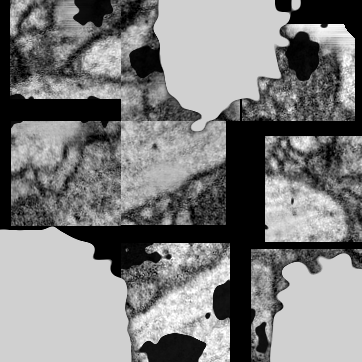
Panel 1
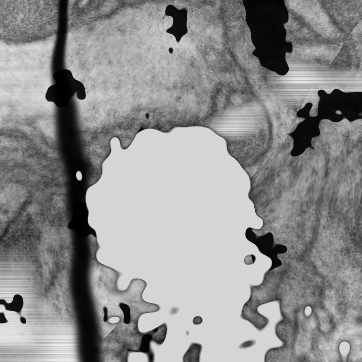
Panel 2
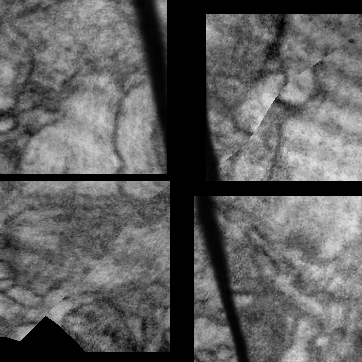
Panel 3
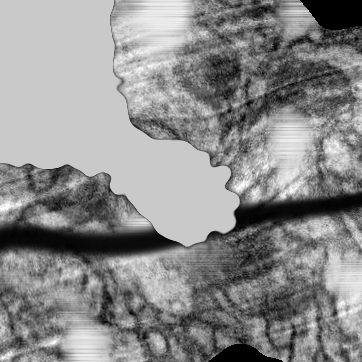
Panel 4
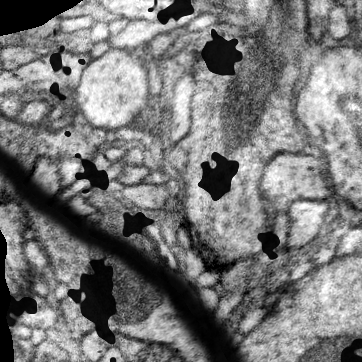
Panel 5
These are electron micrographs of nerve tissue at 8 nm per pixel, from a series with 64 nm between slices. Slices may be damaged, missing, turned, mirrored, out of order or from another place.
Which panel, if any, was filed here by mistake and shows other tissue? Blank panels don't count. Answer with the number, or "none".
5

